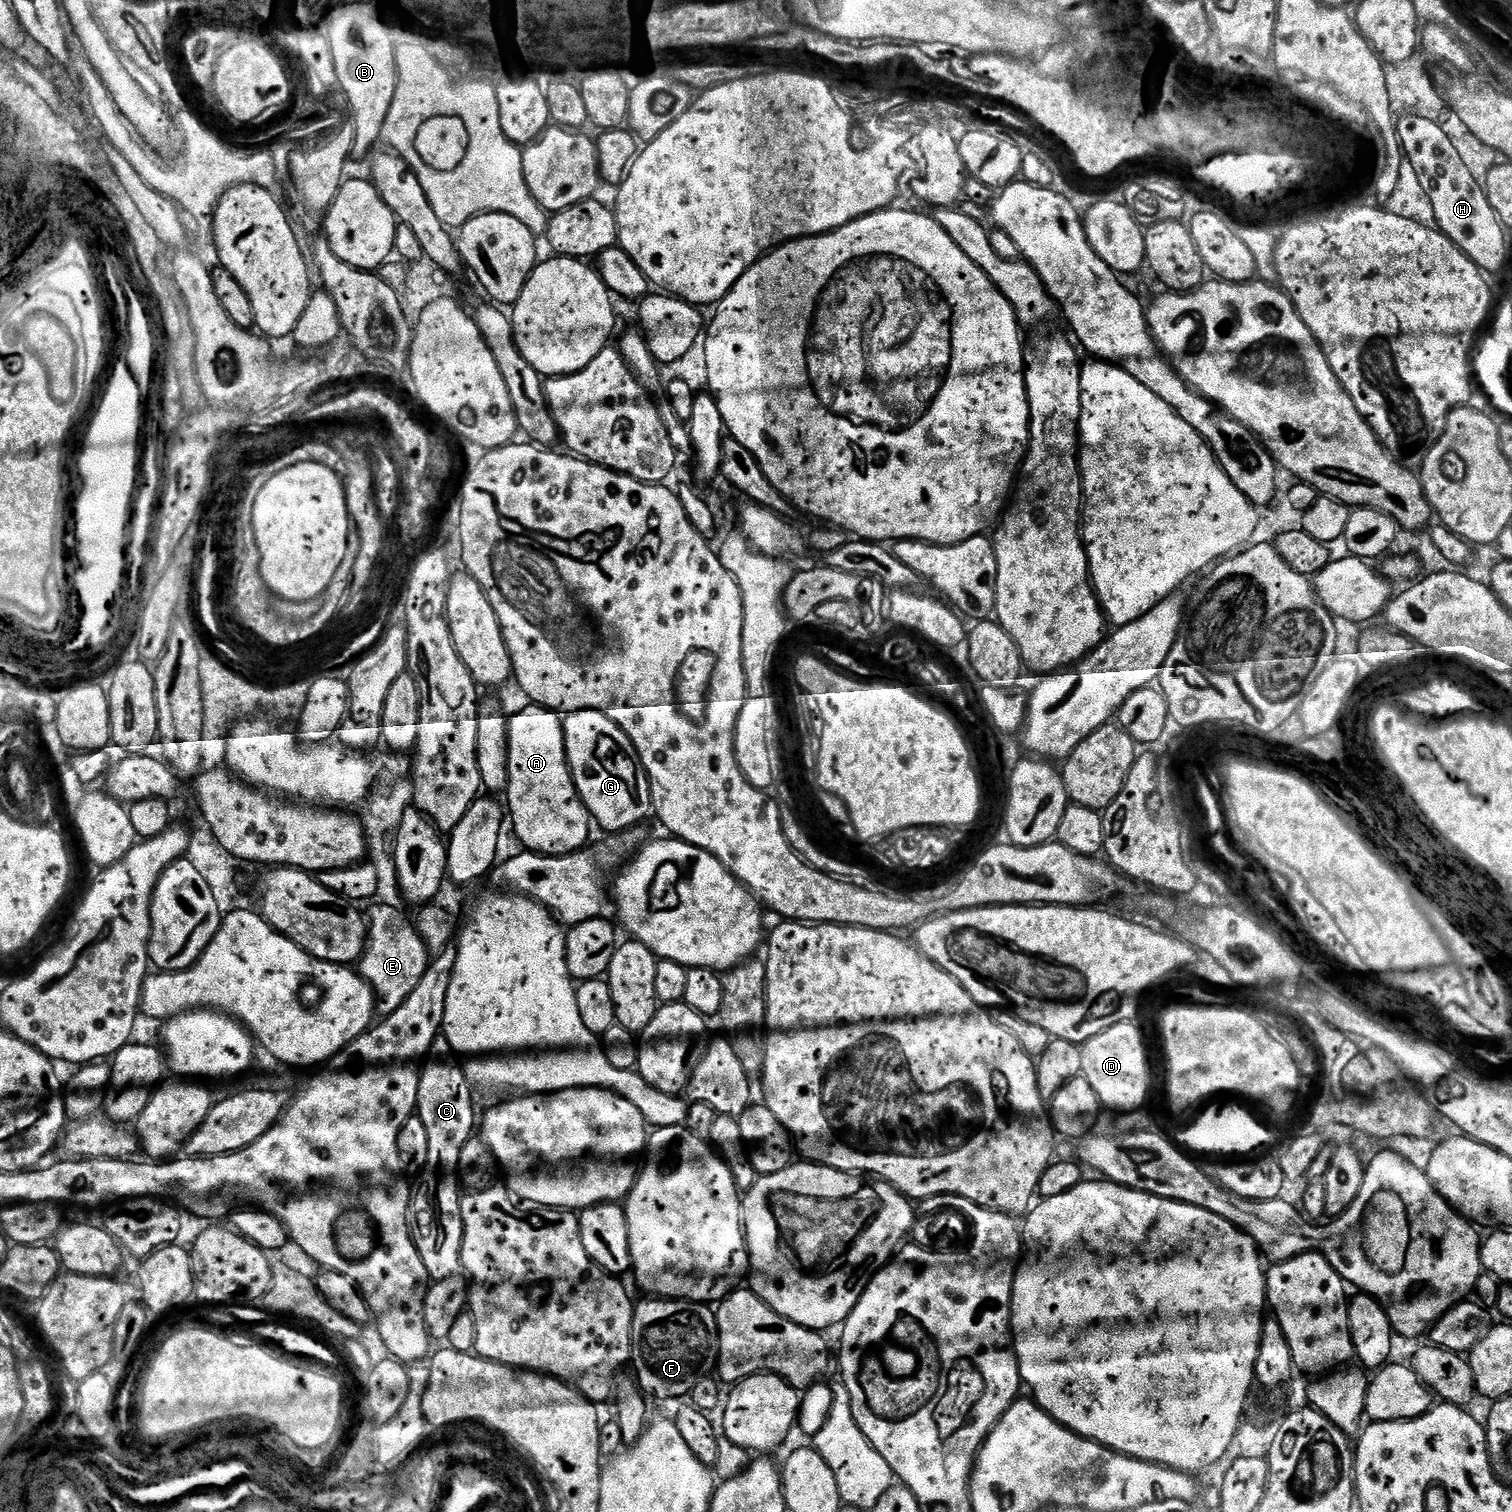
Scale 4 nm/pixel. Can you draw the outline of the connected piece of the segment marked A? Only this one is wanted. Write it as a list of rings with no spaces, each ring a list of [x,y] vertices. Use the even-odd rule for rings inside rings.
[[[539,706],[527,707],[521,712],[511,713],[508,721],[506,812],[510,817],[510,828],[511,831],[512,828],[516,831],[517,838],[524,843],[521,845],[529,852],[537,852],[543,856],[569,856],[571,852],[579,852],[589,843],[588,835],[594,829],[594,821],[586,810],[572,781],[572,772],[568,769],[561,713]]]

